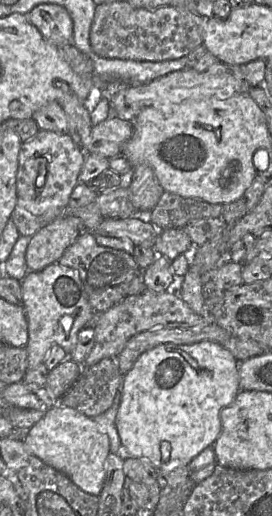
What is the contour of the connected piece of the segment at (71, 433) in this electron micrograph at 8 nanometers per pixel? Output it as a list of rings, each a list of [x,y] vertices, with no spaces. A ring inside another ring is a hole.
[[[57,404],[31,427],[24,437],[26,449],[47,465],[65,474],[82,491],[99,497],[106,478],[109,438],[93,418]]]

